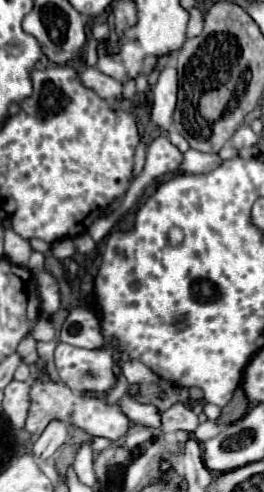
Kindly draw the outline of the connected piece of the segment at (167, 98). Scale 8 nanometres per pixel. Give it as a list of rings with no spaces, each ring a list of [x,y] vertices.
[[[169,65],[159,73],[159,79],[151,95],[151,123],[155,123],[161,131],[167,131],[171,125],[175,101],[177,101],[177,69]]]

